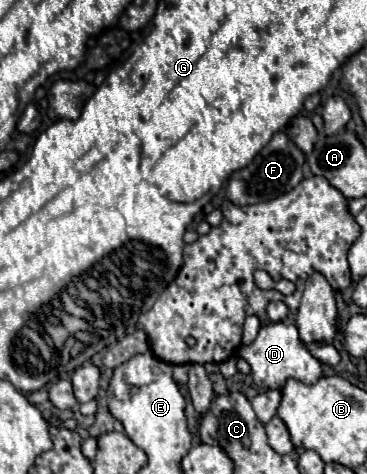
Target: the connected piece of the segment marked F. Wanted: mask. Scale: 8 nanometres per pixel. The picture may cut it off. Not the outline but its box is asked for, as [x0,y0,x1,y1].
[226,132,304,206]

